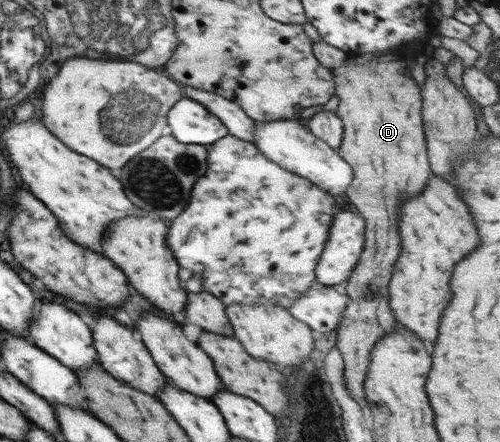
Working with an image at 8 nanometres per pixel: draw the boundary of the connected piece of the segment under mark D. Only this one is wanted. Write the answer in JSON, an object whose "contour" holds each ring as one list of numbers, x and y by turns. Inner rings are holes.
{"contour":[[349,56,342,62,340,68,332,71,336,86,335,94,340,99,340,105,336,108,335,113,343,122,343,139,338,151,343,160,354,170,354,180,347,188,346,194,358,212,362,214,362,218,366,220,366,244,348,278,350,284,346,284,349,303,340,321,340,326,336,330,336,346,340,350,345,364,343,372,345,385,354,400,367,410,363,382,367,374,371,350,378,343,380,337,390,334,395,330,394,326,398,326,390,309,389,292,386,292,386,284,390,280,394,262,400,254,398,218,394,218,394,216,398,216,398,206,404,200,408,200,424,190,432,172,428,166,427,142,421,115,421,90,418,90,418,84,414,82,415,78,411,75,406,63,398,57,395,60,386,60,386,62,375,60,366,62,366,64,356,64,356,62,352,62,352,59]]}

